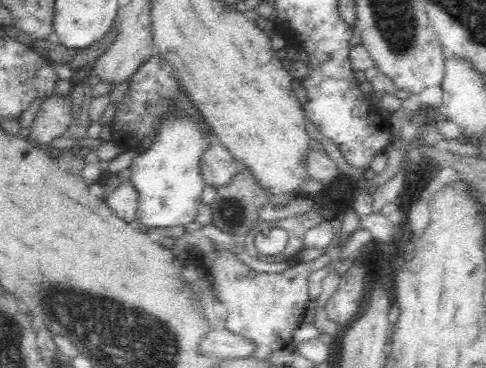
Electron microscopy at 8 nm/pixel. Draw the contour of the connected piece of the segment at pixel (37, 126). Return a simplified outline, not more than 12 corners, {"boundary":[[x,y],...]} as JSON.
{"boundary":[[71,96],[40,105],[30,140],[49,148],[71,124]]}

